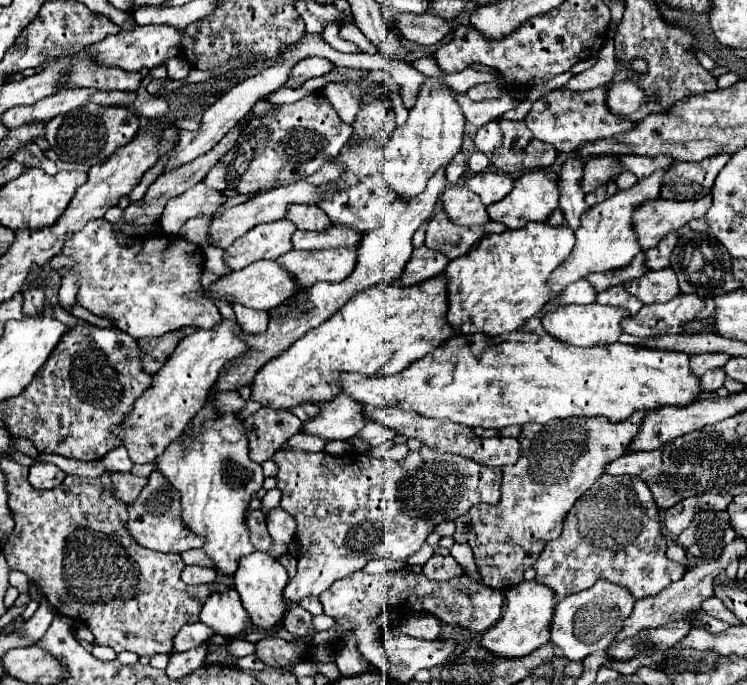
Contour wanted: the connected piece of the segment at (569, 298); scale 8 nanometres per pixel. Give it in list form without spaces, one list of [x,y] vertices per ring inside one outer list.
[[[580,279],[578,283],[572,283],[570,287],[566,287],[566,291],[560,295],[560,301],[556,301],[554,307],[566,305],[566,303],[594,303],[596,295],[598,295],[596,289],[586,279]]]

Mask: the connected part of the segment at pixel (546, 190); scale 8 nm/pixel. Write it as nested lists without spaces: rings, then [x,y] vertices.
[[[530,171],[514,181],[514,191],[502,199],[502,203],[494,203],[494,207],[488,207],[488,215],[492,221],[504,223],[508,229],[524,227],[530,221],[546,223],[552,211],[558,207],[558,175],[554,171]]]

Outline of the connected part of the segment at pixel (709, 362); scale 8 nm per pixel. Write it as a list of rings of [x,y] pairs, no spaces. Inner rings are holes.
[[[702,353],[702,355],[690,355],[690,369],[700,377],[706,373],[710,367],[724,367],[730,355],[726,353]]]

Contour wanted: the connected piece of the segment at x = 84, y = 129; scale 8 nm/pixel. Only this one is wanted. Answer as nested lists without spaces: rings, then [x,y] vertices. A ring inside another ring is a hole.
[[[88,103],[70,113],[54,117],[46,127],[46,139],[62,161],[84,163],[88,167],[106,161],[118,147],[128,143],[140,129],[140,117],[132,107],[102,107]]]

